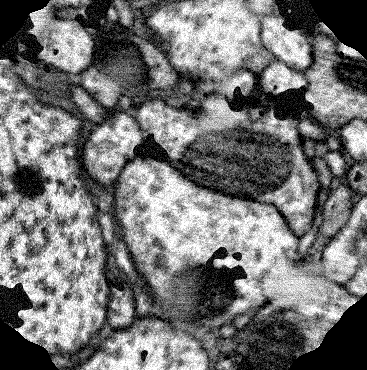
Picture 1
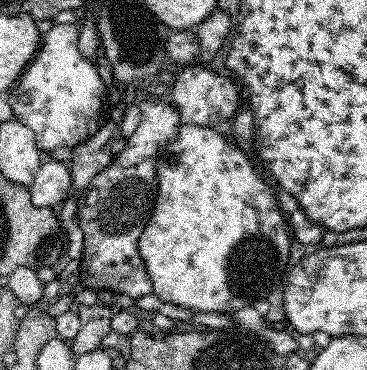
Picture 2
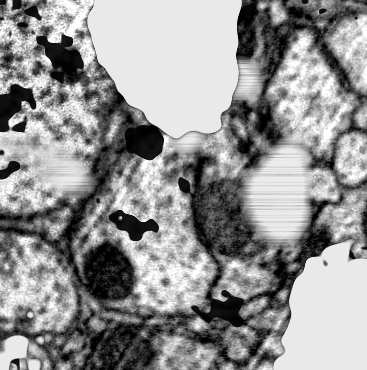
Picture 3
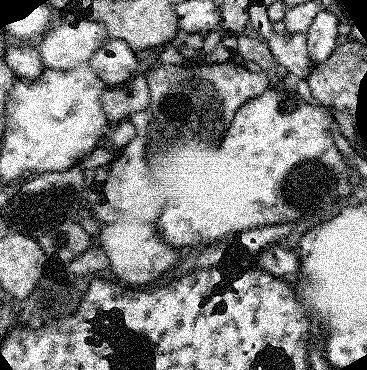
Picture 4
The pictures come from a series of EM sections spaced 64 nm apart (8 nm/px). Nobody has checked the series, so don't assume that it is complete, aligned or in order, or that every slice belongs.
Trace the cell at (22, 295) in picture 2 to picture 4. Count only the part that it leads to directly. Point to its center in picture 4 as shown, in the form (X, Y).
(196, 15)

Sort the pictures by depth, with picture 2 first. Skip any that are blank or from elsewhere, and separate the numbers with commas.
2, 3, 1, 4

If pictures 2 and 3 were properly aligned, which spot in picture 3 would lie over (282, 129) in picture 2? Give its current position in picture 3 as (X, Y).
(82, 124)

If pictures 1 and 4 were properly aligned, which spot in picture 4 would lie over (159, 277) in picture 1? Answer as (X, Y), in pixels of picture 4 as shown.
(275, 215)

